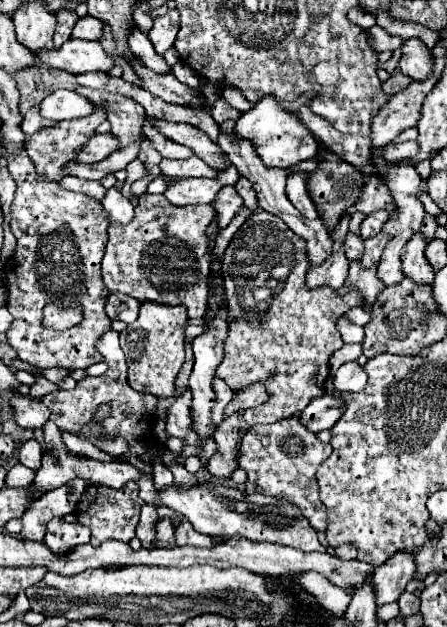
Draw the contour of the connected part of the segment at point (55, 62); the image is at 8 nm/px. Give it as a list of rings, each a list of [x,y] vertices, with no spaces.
[[[68,39],[60,49],[42,51],[38,59],[48,67],[64,69],[68,73],[90,73],[90,71],[106,73],[114,67],[114,59],[102,49],[98,41],[82,39]]]

